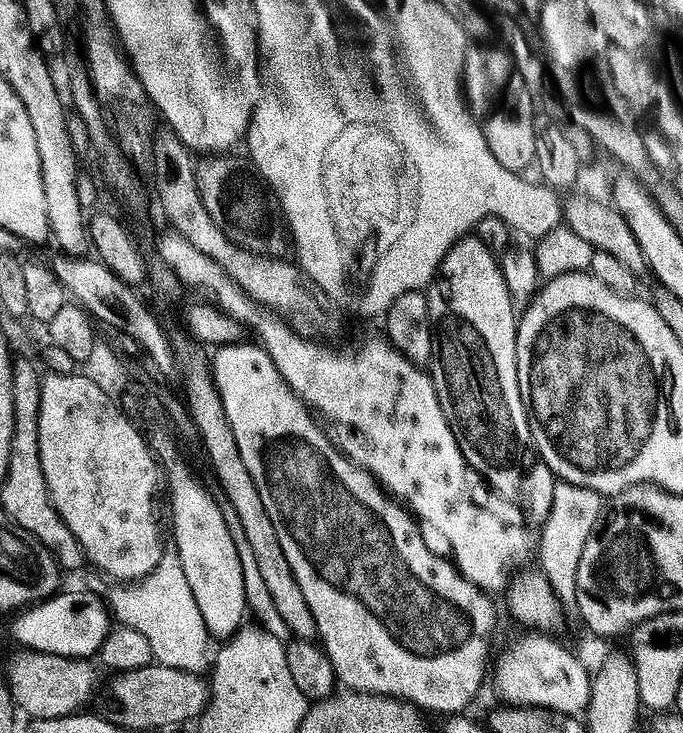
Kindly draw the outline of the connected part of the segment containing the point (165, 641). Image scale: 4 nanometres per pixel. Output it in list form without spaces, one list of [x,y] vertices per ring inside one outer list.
[[[165,551],[158,566],[150,574],[135,582],[120,582],[106,595],[106,604],[111,615],[116,616],[121,625],[138,630],[138,634],[150,642],[153,661],[165,664],[174,670],[204,674],[209,671],[214,660],[214,648],[210,643],[208,627],[202,622],[198,604],[182,574],[179,555],[175,551]]]

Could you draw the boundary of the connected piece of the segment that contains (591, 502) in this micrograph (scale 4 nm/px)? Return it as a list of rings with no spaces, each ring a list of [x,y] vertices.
[[[557,481],[554,488],[554,501],[551,502],[551,512],[543,521],[543,530],[538,534],[536,554],[543,577],[567,613],[577,613],[577,572],[578,561],[582,556],[585,544],[595,533],[601,523],[602,512],[601,493],[588,487],[574,486],[572,483]]]

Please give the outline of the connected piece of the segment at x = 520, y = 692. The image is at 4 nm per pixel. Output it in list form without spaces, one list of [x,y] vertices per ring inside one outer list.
[[[524,634],[520,636],[504,653],[496,664],[496,688],[500,691],[500,700],[505,705],[524,705],[526,707],[549,708],[562,714],[577,716],[588,707],[588,699],[592,697],[590,672],[572,652],[567,652],[562,645],[548,634]]]

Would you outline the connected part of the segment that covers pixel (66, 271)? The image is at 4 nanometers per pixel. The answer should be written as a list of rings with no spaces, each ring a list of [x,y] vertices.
[[[60,254],[57,257],[56,264],[54,263],[56,278],[75,303],[88,300],[88,307],[84,311],[89,313],[91,308],[100,308],[100,312],[104,312],[104,300],[124,300],[124,304],[128,304],[128,324],[132,324],[132,332],[140,332],[140,336],[144,336],[148,344],[156,344],[156,356],[160,356],[160,360],[168,360],[168,353],[174,350],[173,341],[168,341],[167,334],[160,329],[159,318],[144,305],[143,298],[136,293],[139,291],[133,285],[123,284],[105,264],[100,263],[99,259],[88,260],[89,258],[67,254]]]

